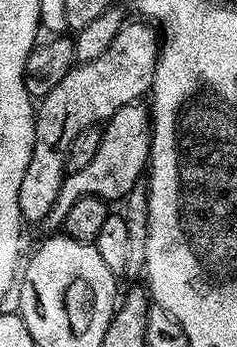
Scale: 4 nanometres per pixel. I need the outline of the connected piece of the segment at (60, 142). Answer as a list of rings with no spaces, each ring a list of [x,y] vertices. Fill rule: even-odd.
[[[127,21],[122,24],[122,28],[112,37],[112,45],[96,57],[96,61],[78,63],[70,68],[70,72],[37,104],[36,118],[34,120],[34,148],[32,157],[28,161],[28,169],[24,169],[24,181],[20,181],[20,193],[18,194],[18,208],[23,220],[27,224],[39,223],[45,220],[46,215],[56,203],[56,197],[62,188],[62,180],[66,178],[66,154],[68,145],[72,145],[72,137],[80,133],[80,129],[98,127],[105,124],[124,105],[141,100],[149,92],[156,65],[158,64],[158,53],[160,50],[160,35],[149,22]]]

